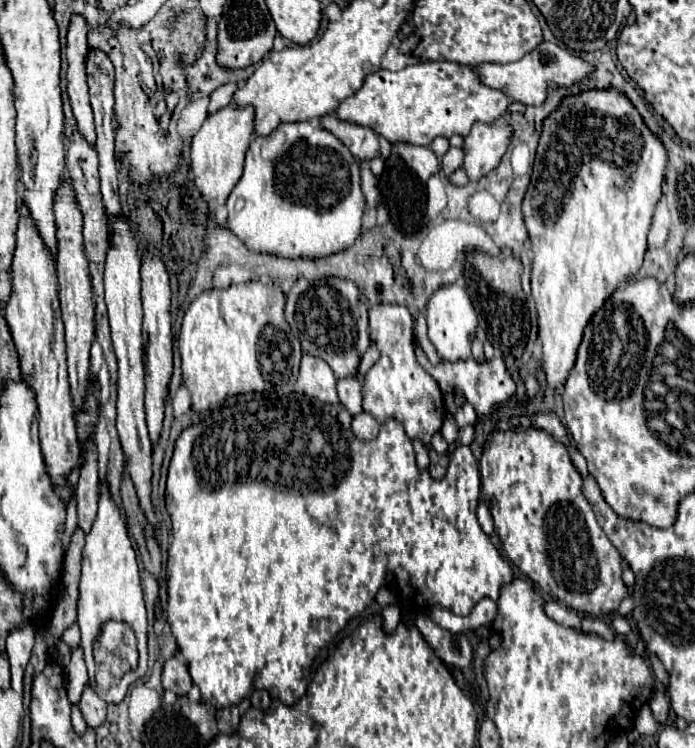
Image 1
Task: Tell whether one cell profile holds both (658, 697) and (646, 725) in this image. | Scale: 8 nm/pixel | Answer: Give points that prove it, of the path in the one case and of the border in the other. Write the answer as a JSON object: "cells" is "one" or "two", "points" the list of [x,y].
{"cells":"two","points":[[646,705],[649,705],[655,722],[658,722],[661,726]]}

